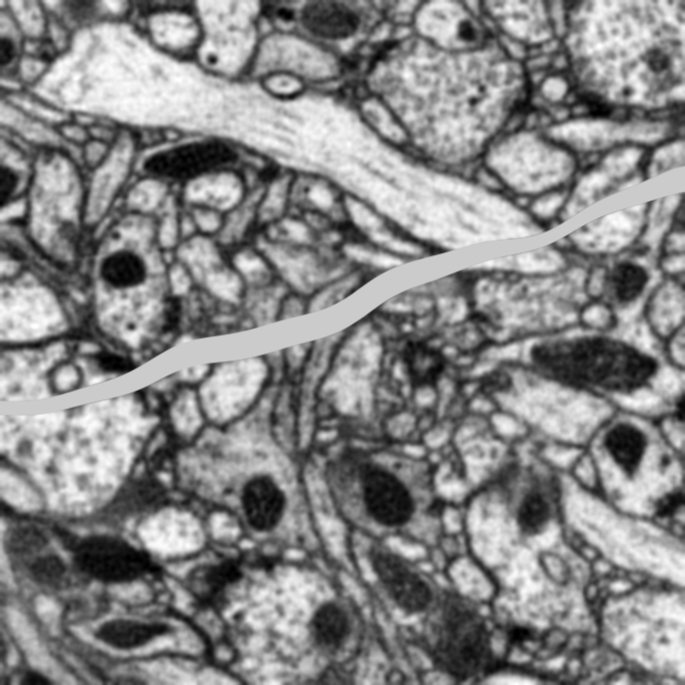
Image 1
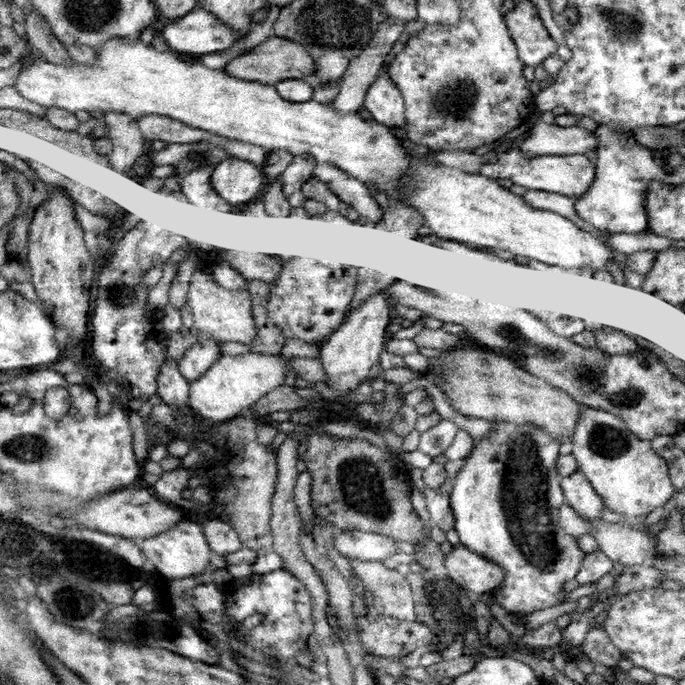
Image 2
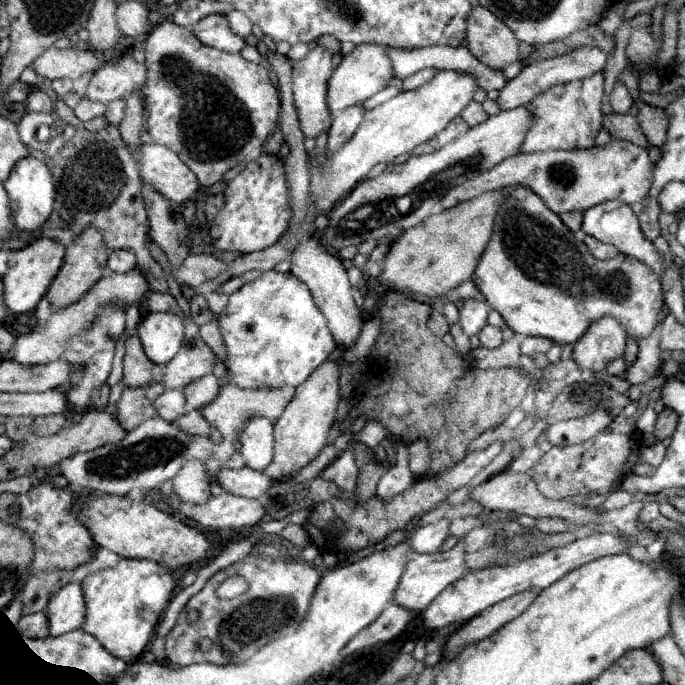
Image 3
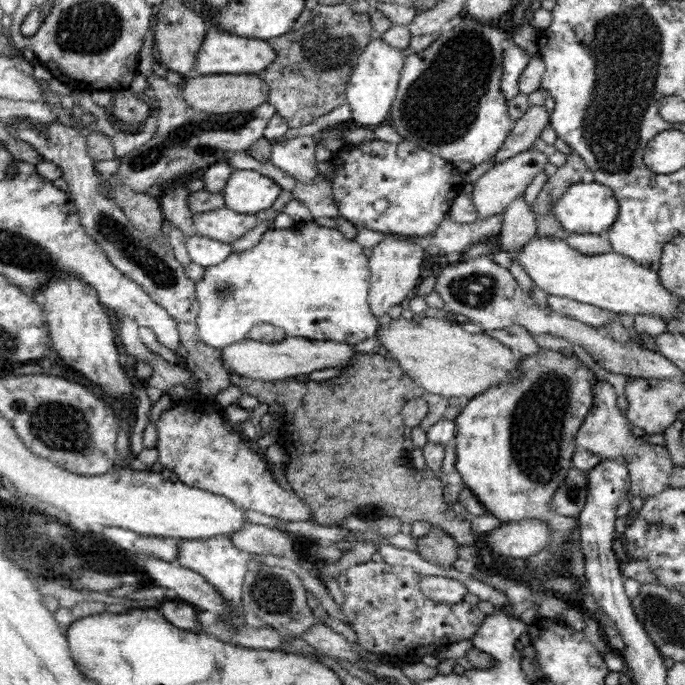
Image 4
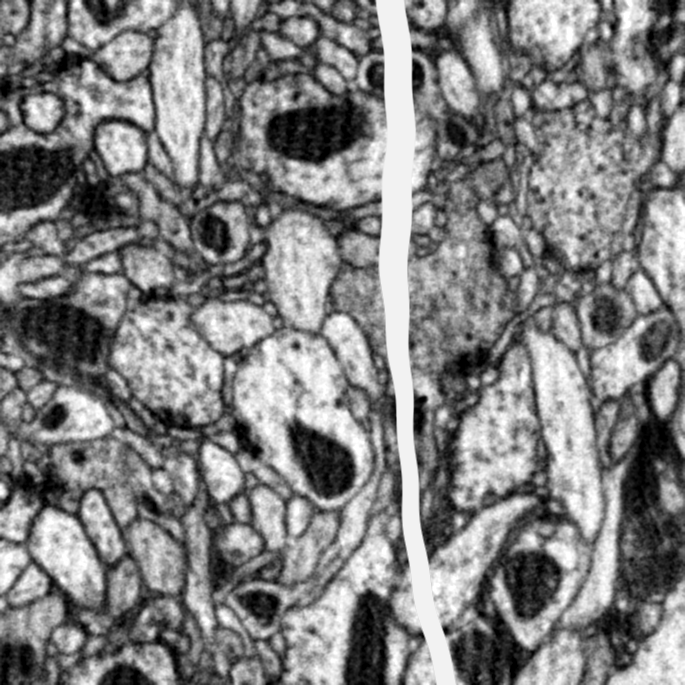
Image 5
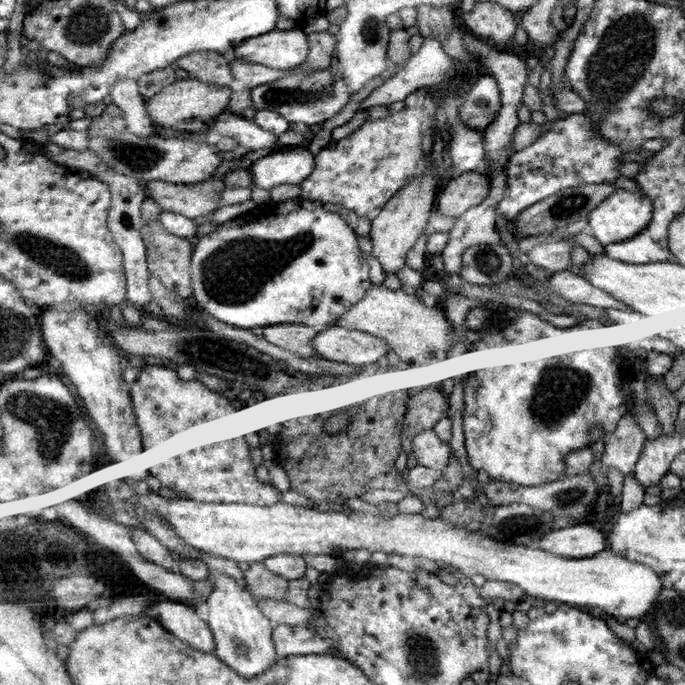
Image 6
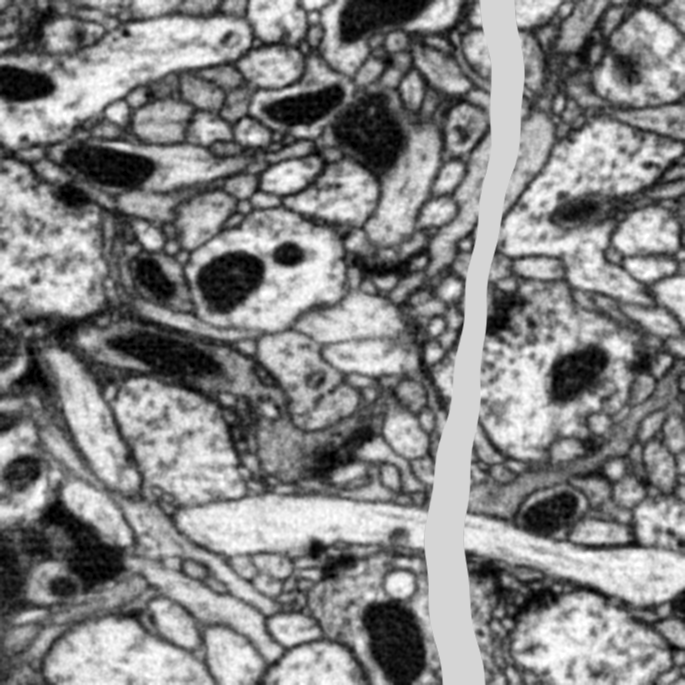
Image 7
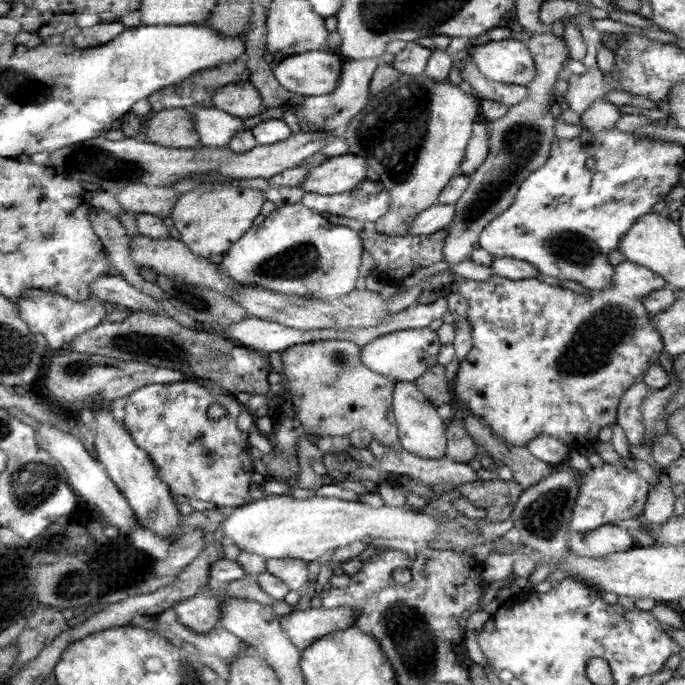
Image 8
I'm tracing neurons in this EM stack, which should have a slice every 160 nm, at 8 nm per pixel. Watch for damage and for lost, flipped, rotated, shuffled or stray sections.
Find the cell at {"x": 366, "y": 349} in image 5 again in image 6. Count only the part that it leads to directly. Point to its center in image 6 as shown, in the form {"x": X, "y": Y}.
{"x": 345, "y": 346}

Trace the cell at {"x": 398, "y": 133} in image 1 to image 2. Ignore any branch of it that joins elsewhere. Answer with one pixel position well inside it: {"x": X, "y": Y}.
{"x": 385, "y": 102}

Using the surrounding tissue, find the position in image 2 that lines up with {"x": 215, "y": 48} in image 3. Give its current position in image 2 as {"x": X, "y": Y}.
{"x": 510, "y": 54}

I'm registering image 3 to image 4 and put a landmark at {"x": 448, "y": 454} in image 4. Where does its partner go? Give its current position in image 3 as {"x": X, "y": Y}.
{"x": 495, "y": 323}

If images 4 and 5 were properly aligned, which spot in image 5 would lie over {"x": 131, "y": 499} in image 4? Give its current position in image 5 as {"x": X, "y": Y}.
{"x": 574, "y": 482}

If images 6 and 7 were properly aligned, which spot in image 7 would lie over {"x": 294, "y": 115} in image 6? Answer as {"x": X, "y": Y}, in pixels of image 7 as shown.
{"x": 277, "y": 127}

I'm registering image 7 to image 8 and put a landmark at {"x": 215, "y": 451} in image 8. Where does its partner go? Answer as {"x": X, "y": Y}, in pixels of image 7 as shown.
{"x": 198, "y": 450}

